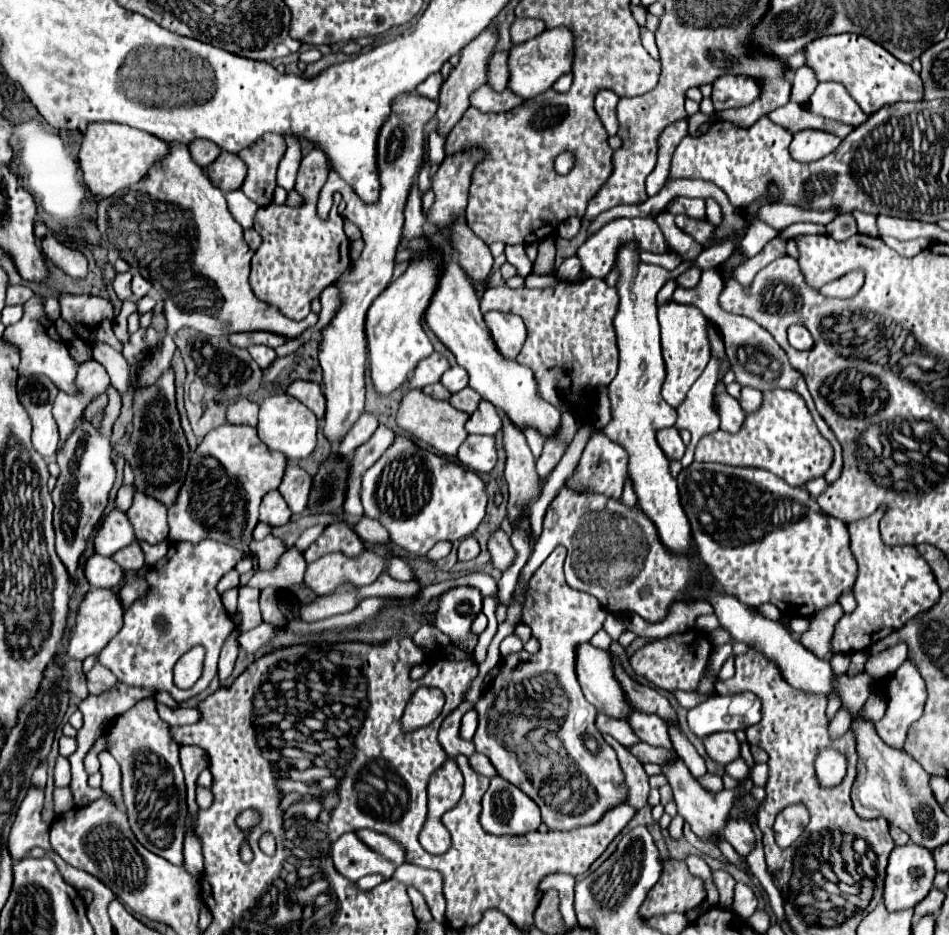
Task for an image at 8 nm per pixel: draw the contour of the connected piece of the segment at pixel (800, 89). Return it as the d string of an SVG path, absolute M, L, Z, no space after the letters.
M800 67L794 73L794 79L792 79L790 101L794 101L794 103L806 103L810 99L812 91L816 89L816 85L818 85L818 79L816 79L814 71L810 67Z

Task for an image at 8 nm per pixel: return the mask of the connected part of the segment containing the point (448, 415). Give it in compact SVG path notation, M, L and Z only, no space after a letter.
M410 389L408 393L404 393L398 413L396 413L396 423L404 433L414 437L416 441L426 443L428 447L432 447L436 453L440 453L444 457L454 457L460 443L466 439L466 435L468 435L464 429L466 419L468 419L468 415L454 409L448 401L436 401L428 395L424 395L420 389Z

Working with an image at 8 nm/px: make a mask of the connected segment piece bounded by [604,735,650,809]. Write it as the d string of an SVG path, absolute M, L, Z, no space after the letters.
M604 735L604 739L616 751L620 767L622 767L624 777L626 777L626 799L624 799L624 805L630 805L634 809L642 809L646 805L648 791L650 791L648 775L644 773L642 763L634 755L630 755L628 749L624 745L620 745L614 737Z

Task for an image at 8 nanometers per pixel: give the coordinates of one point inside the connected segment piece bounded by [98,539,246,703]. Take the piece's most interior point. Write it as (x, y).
(184, 597)

